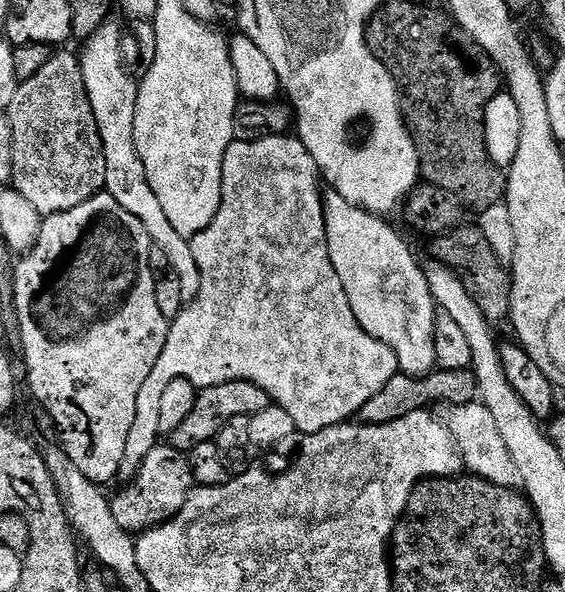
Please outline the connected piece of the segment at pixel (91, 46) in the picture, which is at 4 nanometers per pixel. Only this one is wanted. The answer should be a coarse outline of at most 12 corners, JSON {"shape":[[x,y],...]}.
{"shape":[[113,20],[80,59],[107,165],[105,193],[168,256],[183,303],[200,292],[190,239],[136,152],[138,82]]}

